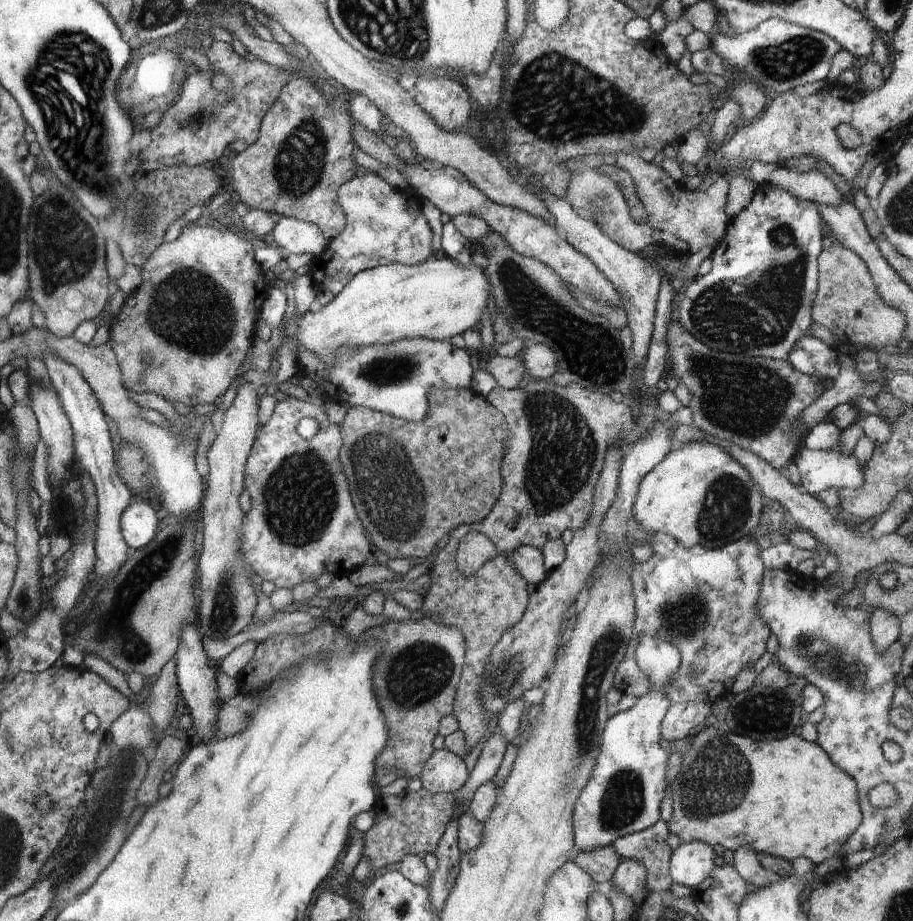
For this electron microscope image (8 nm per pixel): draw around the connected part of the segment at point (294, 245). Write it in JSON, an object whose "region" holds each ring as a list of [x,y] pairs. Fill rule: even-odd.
{"region":[[[282,217],[275,224],[272,236],[276,245],[290,254],[321,255],[328,243],[315,224],[290,217]]]}

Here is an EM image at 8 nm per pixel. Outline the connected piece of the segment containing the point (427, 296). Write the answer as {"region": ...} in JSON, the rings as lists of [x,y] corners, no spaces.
{"region":[[[443,253],[432,255],[428,260],[414,266],[392,263],[380,265],[358,273],[337,294],[331,302],[324,306],[315,306],[308,314],[298,318],[295,334],[298,352],[300,346],[314,352],[322,362],[334,362],[334,354],[340,346],[364,348],[374,344],[394,344],[404,338],[427,338],[428,340],[448,341],[468,328],[478,327],[480,314],[486,312],[490,282],[481,266],[472,263],[462,266],[456,260]]]}

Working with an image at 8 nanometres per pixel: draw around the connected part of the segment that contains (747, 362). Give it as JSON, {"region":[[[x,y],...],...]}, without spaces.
{"region":[[[670,321],[666,344],[670,375],[684,382],[692,394],[692,400],[688,405],[692,410],[692,424],[707,436],[718,438],[722,442],[732,442],[756,454],[772,468],[785,472],[786,465],[793,462],[797,454],[796,448],[800,444],[802,434],[802,428],[794,426],[794,422],[806,406],[820,398],[820,394],[824,392],[823,379],[798,372],[790,361],[716,352],[702,344],[702,341],[694,338],[692,334],[688,334],[680,321]]]}

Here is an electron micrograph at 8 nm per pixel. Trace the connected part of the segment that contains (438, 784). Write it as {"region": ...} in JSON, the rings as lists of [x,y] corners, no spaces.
{"region":[[[444,747],[434,750],[424,765],[419,779],[422,788],[432,794],[450,794],[467,787],[470,776],[464,759]]]}

